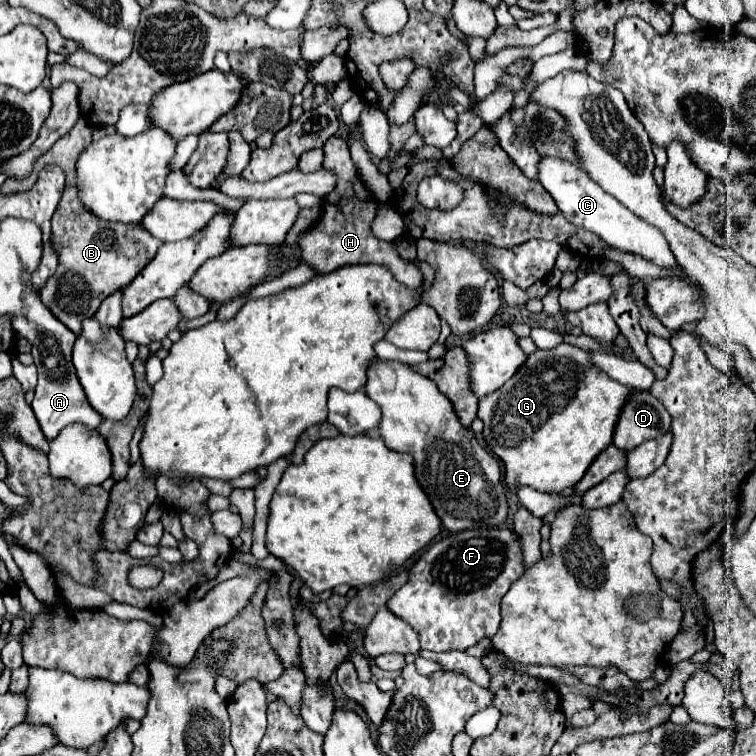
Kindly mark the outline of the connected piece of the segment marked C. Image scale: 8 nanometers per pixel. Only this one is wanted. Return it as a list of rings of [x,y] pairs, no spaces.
[[[543,157],[537,169],[539,169],[539,183],[555,199],[559,211],[569,223],[595,233],[599,239],[603,239],[607,245],[615,249],[639,255],[663,269],[677,267],[677,259],[673,257],[663,233],[657,227],[643,221],[641,217],[637,217],[635,213],[631,213],[627,207],[623,207],[613,195],[605,193],[595,181],[589,179],[589,175],[581,167],[561,157]]]

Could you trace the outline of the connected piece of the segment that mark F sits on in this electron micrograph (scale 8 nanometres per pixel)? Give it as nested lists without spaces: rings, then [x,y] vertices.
[[[469,529],[461,531],[449,537],[443,537],[441,541],[433,543],[409,569],[407,583],[387,601],[387,609],[401,617],[405,623],[409,623],[421,643],[421,651],[465,651],[471,645],[477,645],[483,637],[493,637],[501,623],[501,599],[525,571],[523,565],[523,551],[519,541],[515,539],[511,529]]]

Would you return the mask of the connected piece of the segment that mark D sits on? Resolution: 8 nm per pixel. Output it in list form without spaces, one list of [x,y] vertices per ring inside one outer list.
[[[649,391],[635,393],[621,411],[613,445],[631,451],[649,439],[657,439],[671,429],[669,411]]]

